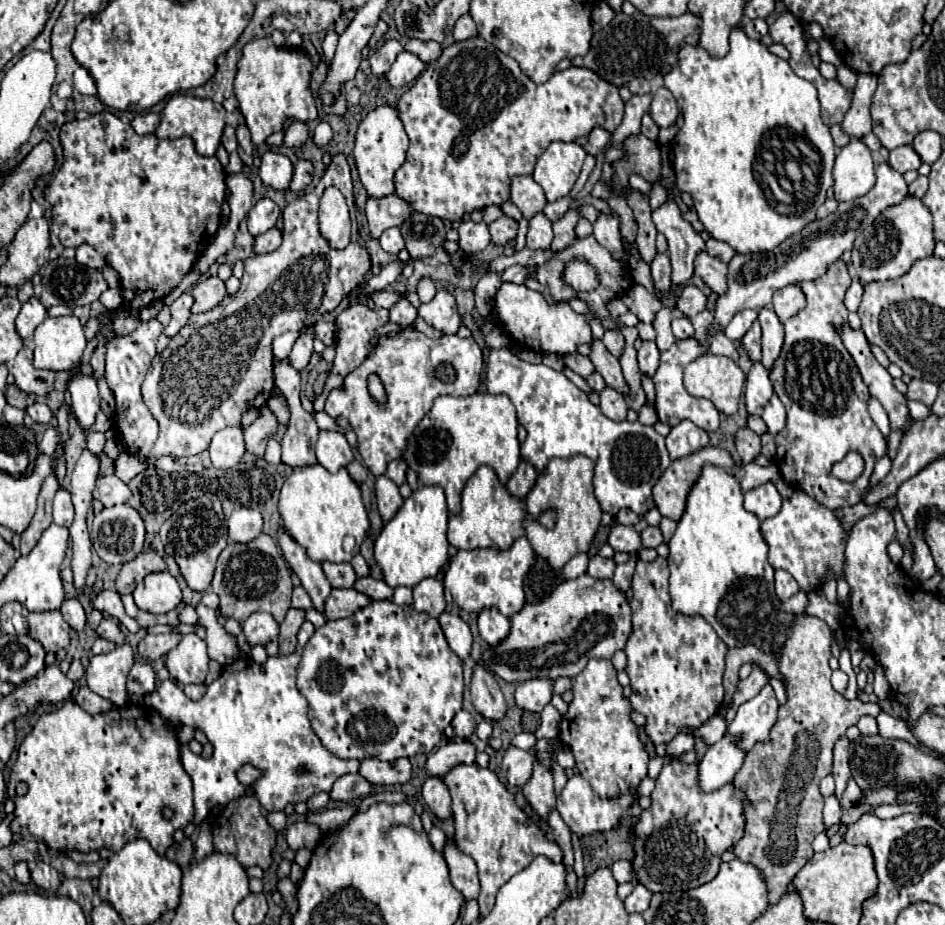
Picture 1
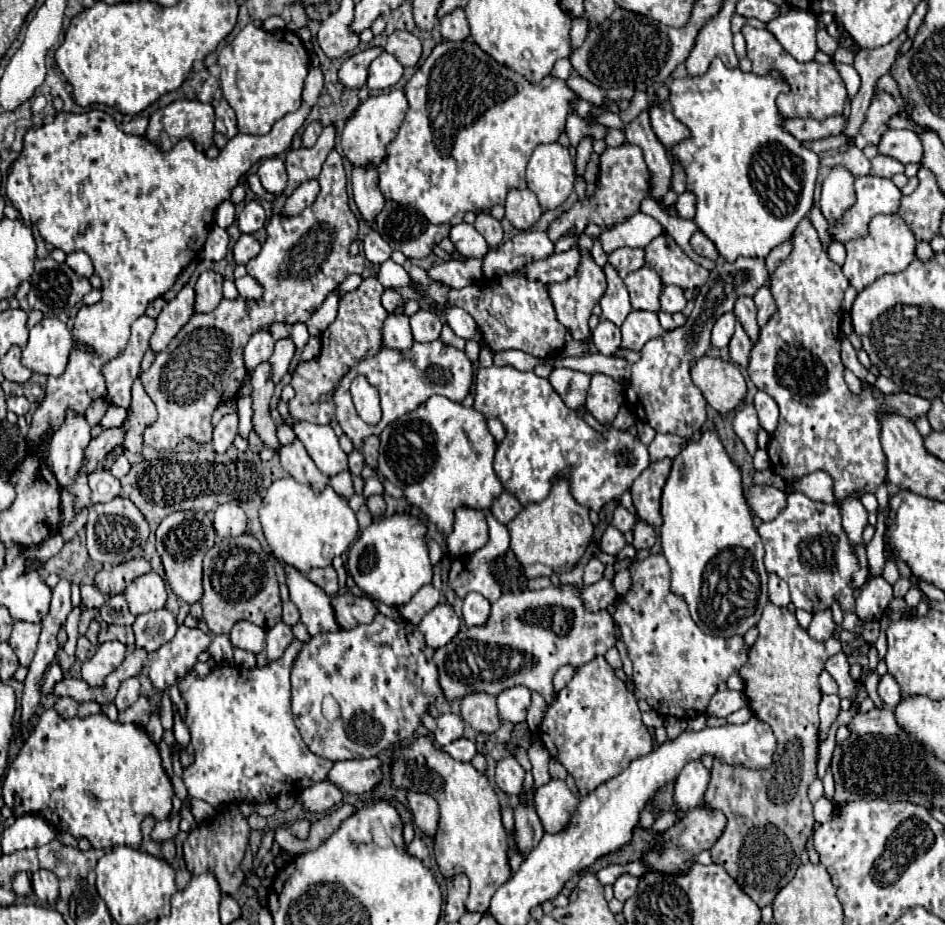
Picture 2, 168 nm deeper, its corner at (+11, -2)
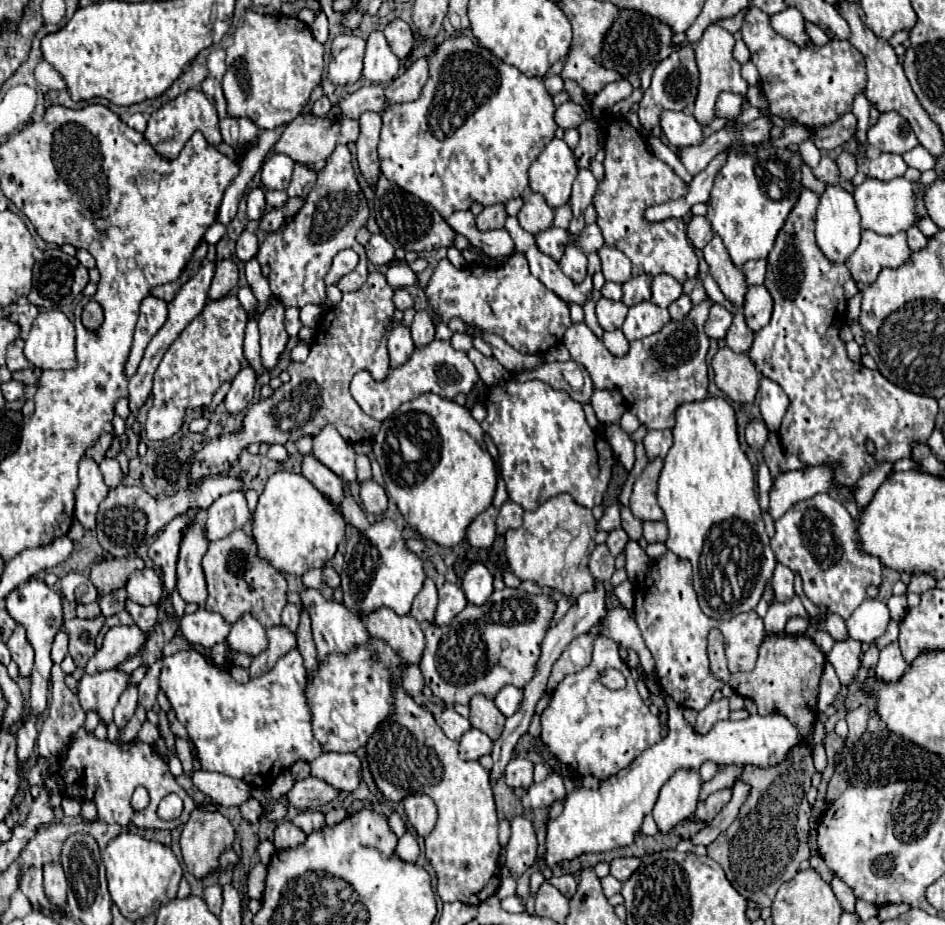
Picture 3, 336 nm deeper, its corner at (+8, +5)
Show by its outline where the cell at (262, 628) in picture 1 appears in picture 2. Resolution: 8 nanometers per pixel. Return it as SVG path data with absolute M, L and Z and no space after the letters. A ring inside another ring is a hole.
M247 620L237 622L233 626L229 638L231 638L231 644L235 648L243 648L243 650L249 650L253 654L259 654L265 648L265 630L247 622Z

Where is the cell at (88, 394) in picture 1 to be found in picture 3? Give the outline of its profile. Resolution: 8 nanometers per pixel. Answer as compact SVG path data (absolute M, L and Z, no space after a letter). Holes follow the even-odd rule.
M82 457L78 461L78 479L80 479L80 483L74 493L74 499L76 499L74 515L86 529L94 529L96 511L98 511L100 501L108 493L108 487L102 481L98 463L90 457Z

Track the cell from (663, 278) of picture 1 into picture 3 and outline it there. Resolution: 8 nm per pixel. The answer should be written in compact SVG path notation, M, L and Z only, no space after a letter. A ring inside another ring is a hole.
M636 275L630 281L624 283L624 299L622 303L626 303L628 307L642 303L642 301L650 301L652 297L652 277L650 275Z

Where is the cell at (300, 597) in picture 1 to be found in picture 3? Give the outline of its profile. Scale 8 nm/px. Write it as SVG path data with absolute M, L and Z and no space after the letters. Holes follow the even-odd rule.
M288 603L282 611L282 625L286 625L290 631L296 631L298 621L300 621L300 607L294 603Z

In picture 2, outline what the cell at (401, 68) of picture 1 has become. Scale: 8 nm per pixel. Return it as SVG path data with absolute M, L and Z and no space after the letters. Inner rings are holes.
M381 52L369 66L367 86L371 90L387 90L399 82L403 76L403 66L387 52Z

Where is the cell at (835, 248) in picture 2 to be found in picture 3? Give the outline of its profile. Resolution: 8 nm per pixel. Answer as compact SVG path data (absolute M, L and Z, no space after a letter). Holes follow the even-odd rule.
M840 185L826 187L826 191L820 195L818 215L816 215L816 243L822 249L822 253L830 261L848 261L852 251L860 243L860 213L856 207L856 199L850 191L846 191Z

